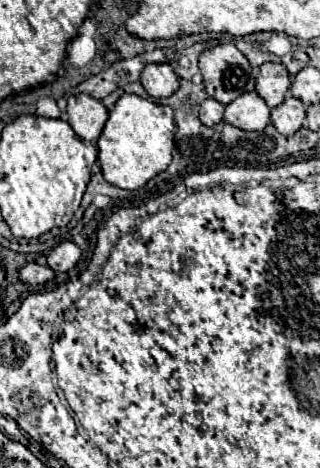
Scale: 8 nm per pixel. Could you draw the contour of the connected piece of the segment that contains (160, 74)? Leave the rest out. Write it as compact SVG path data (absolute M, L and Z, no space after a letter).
M168 62L148 64L140 76L140 82L152 98L168 98L180 88L180 78Z

